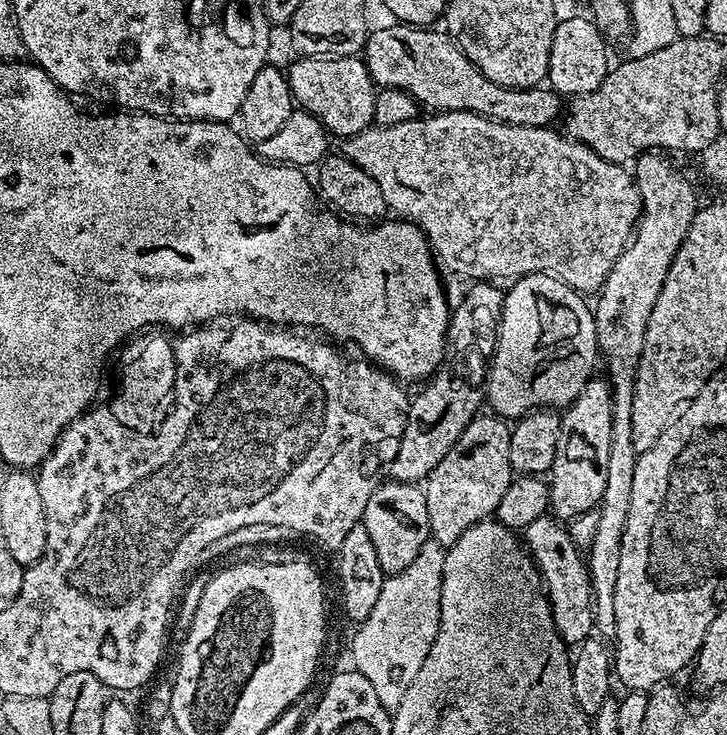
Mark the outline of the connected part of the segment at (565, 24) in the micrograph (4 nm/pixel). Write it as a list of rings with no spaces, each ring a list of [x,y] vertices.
[[[569,14],[563,17],[557,23],[554,38],[550,42],[546,80],[552,91],[560,93],[564,98],[585,96],[598,90],[598,86],[602,86],[606,74],[610,71],[607,48],[609,45],[606,38],[598,30],[596,21],[587,15],[584,16]]]

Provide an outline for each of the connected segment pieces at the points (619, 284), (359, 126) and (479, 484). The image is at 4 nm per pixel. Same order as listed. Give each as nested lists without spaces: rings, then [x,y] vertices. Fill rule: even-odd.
[[[645,154],[635,161],[634,179],[640,195],[640,223],[627,248],[614,262],[604,287],[594,300],[596,347],[602,364],[608,367],[606,379],[612,390],[612,433],[610,434],[610,466],[606,474],[606,490],[596,508],[599,519],[594,529],[593,544],[586,551],[588,578],[592,587],[592,622],[597,637],[615,637],[614,582],[618,582],[618,554],[626,518],[630,514],[630,490],[634,486],[634,466],[638,453],[634,451],[630,434],[630,414],[634,402],[634,382],[642,342],[646,338],[646,322],[650,310],[662,294],[670,262],[690,230],[690,222],[698,207],[692,184],[667,160],[664,154]]]
[[[359,55],[335,58],[296,58],[286,68],[293,101],[311,116],[317,116],[325,132],[347,138],[373,127],[377,85],[368,75],[368,66]]]
[[[495,414],[484,415],[477,415],[468,423],[450,454],[430,470],[422,484],[428,530],[431,539],[441,546],[456,544],[470,526],[489,519],[514,479],[508,450],[509,425]]]

